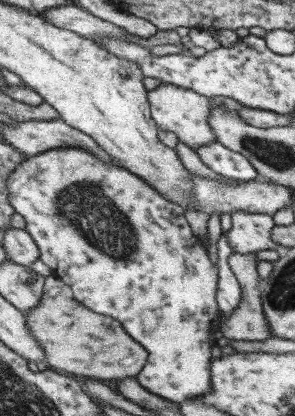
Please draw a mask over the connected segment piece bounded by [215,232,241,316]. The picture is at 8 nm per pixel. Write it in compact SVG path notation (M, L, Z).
M222 232L215 245L217 246L216 267L218 270L215 300L217 308L225 316L229 316L241 300L241 287L226 263L229 254L232 252L229 244L227 244L225 232Z

